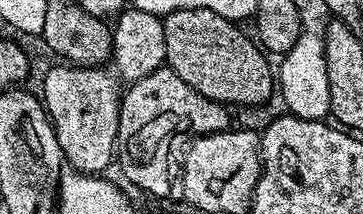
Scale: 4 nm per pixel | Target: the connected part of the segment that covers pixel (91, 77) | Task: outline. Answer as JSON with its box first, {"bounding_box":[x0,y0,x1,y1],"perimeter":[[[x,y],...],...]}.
{"bounding_box":[43,66,122,173],"perimeter":[[[61,66],[65,67],[53,67],[45,75],[43,102],[53,123],[53,131],[57,134],[61,152],[65,154],[66,164],[74,172],[101,173],[118,146],[117,126],[122,119],[119,96],[101,69]]]}

